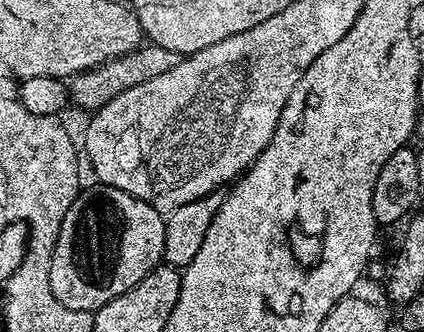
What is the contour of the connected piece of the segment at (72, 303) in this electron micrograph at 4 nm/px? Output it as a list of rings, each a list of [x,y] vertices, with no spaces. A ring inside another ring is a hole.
[[[95,185],[81,190],[76,196],[74,205],[66,213],[62,221],[62,229],[58,233],[58,241],[54,245],[54,257],[50,261],[50,289],[54,289],[54,297],[66,305],[66,309],[78,309],[95,313],[106,301],[114,301],[114,297],[122,297],[126,289],[134,289],[142,277],[149,275],[155,267],[161,266],[165,258],[164,242],[167,239],[165,216],[158,209],[146,205],[146,201],[138,201],[130,193],[122,189]]]

